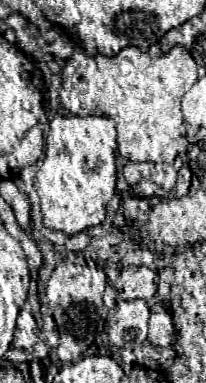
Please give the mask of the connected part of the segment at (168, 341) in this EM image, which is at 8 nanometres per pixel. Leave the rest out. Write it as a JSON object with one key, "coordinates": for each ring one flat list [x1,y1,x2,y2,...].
{"coordinates":[[168,311,152,313,148,323,148,341,154,347,170,347,175,341,172,317]]}

